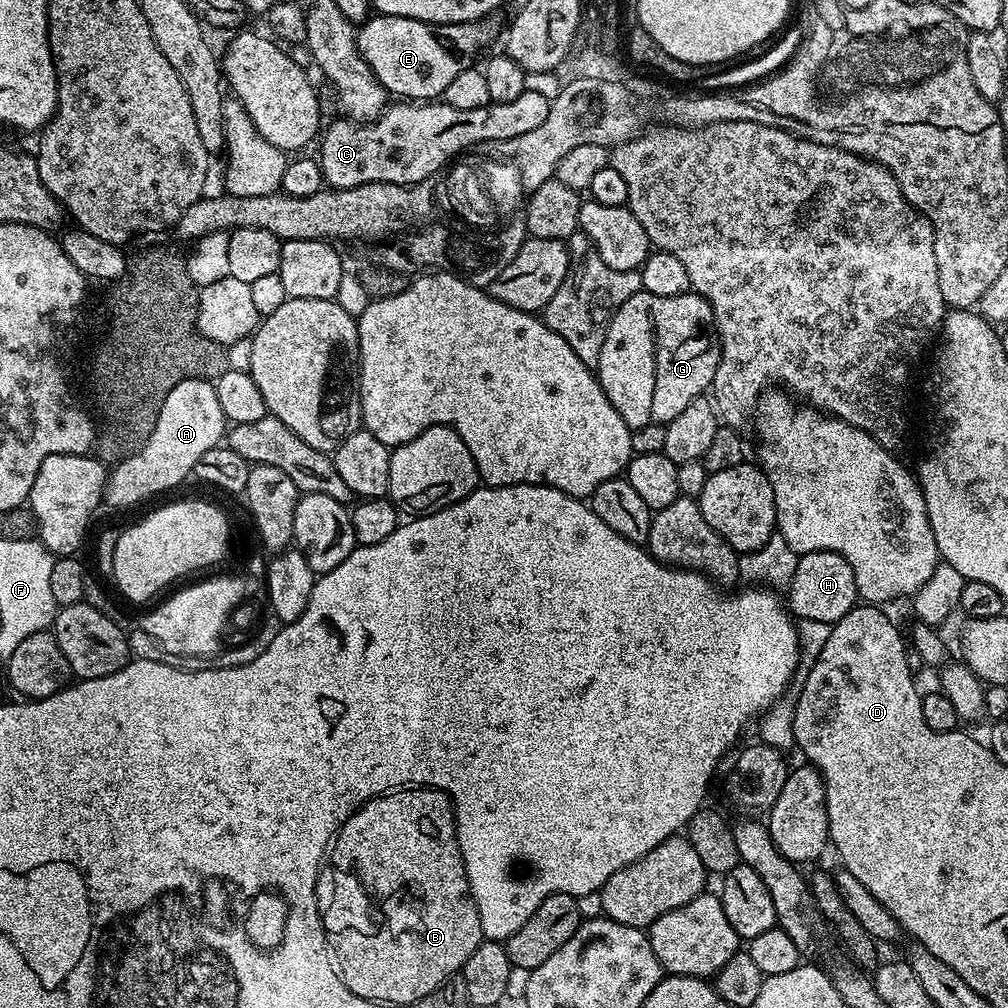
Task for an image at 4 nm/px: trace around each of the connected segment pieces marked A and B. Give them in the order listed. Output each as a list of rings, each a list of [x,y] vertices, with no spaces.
[[[183,380],[166,394],[158,422],[150,438],[132,456],[127,456],[111,469],[102,497],[112,508],[128,508],[147,496],[168,492],[191,477],[195,463],[226,436],[226,421],[218,402],[215,383],[211,380]]]
[[[404,786],[375,796],[340,827],[330,848],[316,883],[316,901],[340,976],[358,998],[410,1006],[463,969],[466,958],[484,940],[484,931],[456,841],[452,802],[445,792]]]

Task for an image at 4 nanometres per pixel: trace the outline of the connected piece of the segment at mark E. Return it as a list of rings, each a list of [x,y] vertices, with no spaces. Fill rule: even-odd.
[[[373,15],[359,25],[356,33],[356,45],[378,82],[393,97],[408,102],[432,102],[443,97],[446,86],[453,78],[462,74],[462,70],[473,67],[476,55],[496,36],[495,19],[471,20],[461,24],[431,24],[414,18],[401,16]]]

